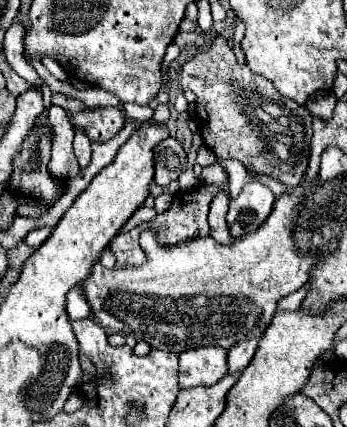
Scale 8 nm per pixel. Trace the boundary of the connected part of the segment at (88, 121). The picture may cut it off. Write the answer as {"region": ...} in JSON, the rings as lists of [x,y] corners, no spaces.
{"region":[[[96,107],[92,111],[82,111],[70,115],[74,127],[84,129],[84,133],[94,141],[112,139],[124,125],[124,117],[118,107]]]}

